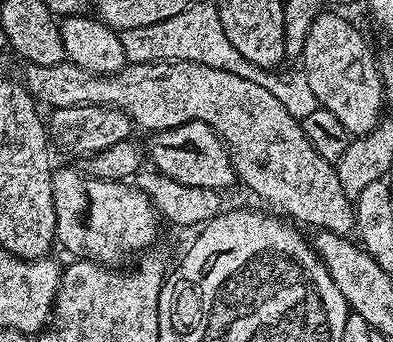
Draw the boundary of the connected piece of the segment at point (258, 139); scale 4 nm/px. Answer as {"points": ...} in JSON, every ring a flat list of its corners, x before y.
{"points":[[68,61,57,65,33,63,24,68,21,80,28,93,40,104,48,103,48,108,51,109,85,105,119,107,131,117,136,128,144,127,147,133,180,127,189,121,201,121,213,128,226,143,238,182,244,183,249,190,256,191,265,202,272,203,276,212,282,213,296,224,308,223,311,229,332,231,344,237,355,231,355,208,352,200,341,189,336,164,325,161,325,157,321,157,321,153,317,153,317,149,309,145,309,137,305,137,302,122,290,116,289,110,285,109,281,101,255,82,237,77,237,73,225,73,225,69,213,69,200,63,178,61,132,63,123,66,115,74,95,74]]}

